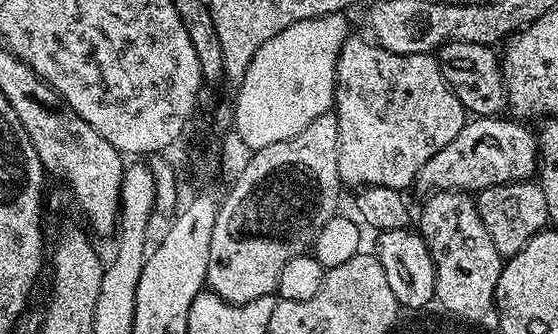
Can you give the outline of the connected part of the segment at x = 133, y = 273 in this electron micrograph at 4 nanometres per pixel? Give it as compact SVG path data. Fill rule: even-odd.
M132 161L124 168L122 185L120 186L120 214L116 224L116 260L104 268L100 298L107 303L131 304L138 289L138 277L142 277L146 248L148 243L148 222L152 219L152 211L156 207L156 186L151 166L144 167L140 161Z

